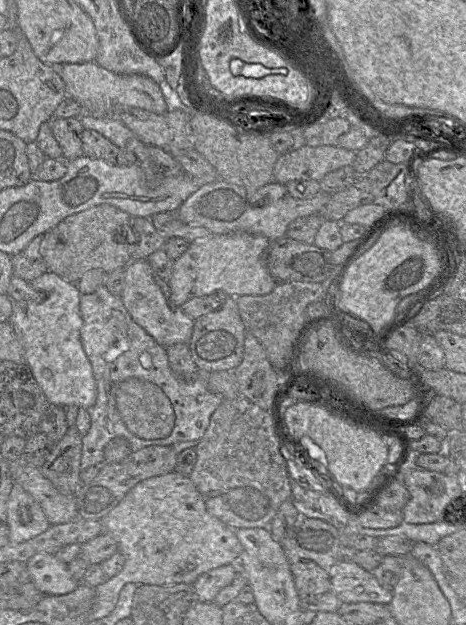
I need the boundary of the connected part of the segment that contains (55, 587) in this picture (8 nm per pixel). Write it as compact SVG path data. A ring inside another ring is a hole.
M38 553L26 563L34 586L44 595L63 595L72 592L79 585L67 568L54 555Z

